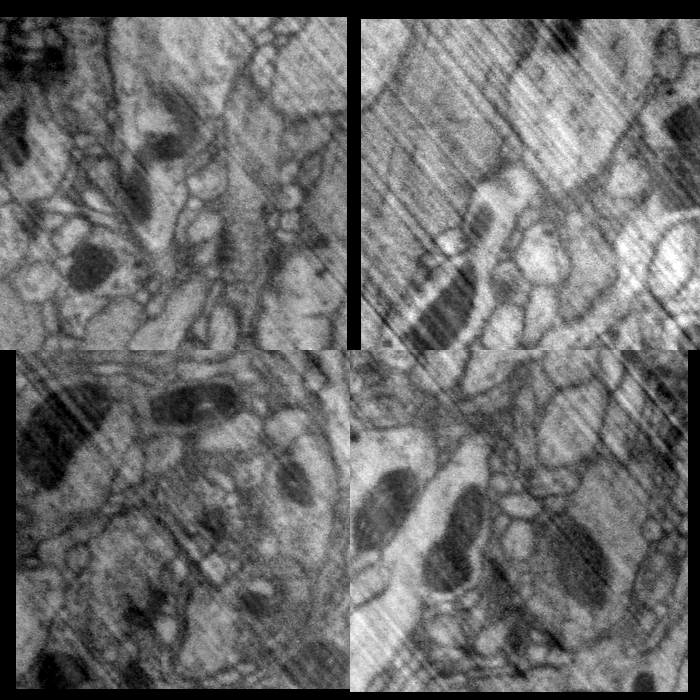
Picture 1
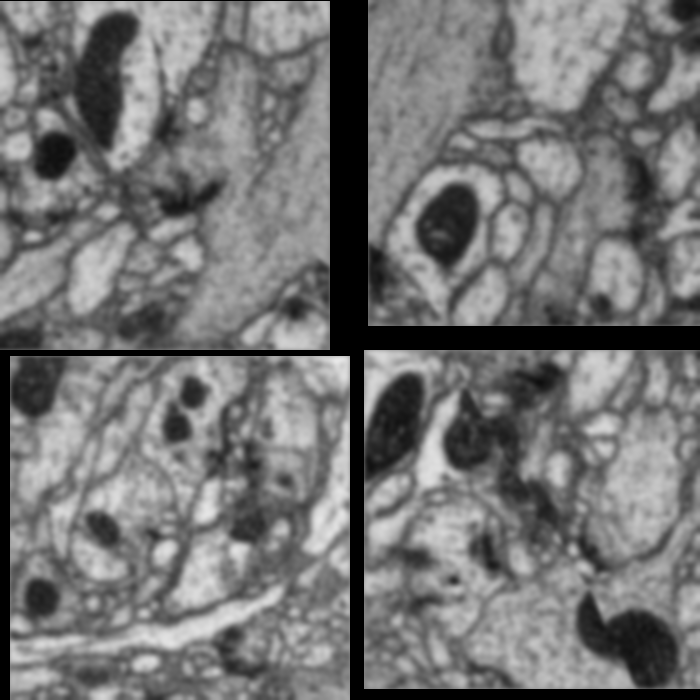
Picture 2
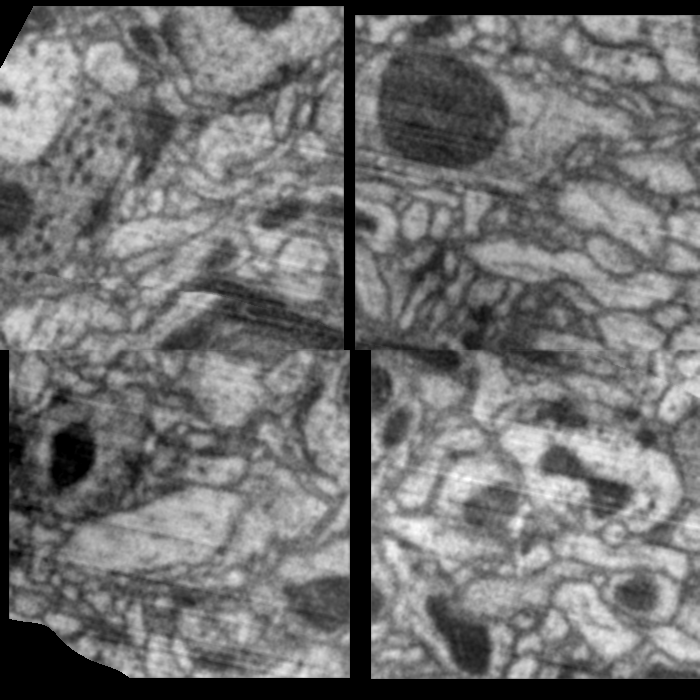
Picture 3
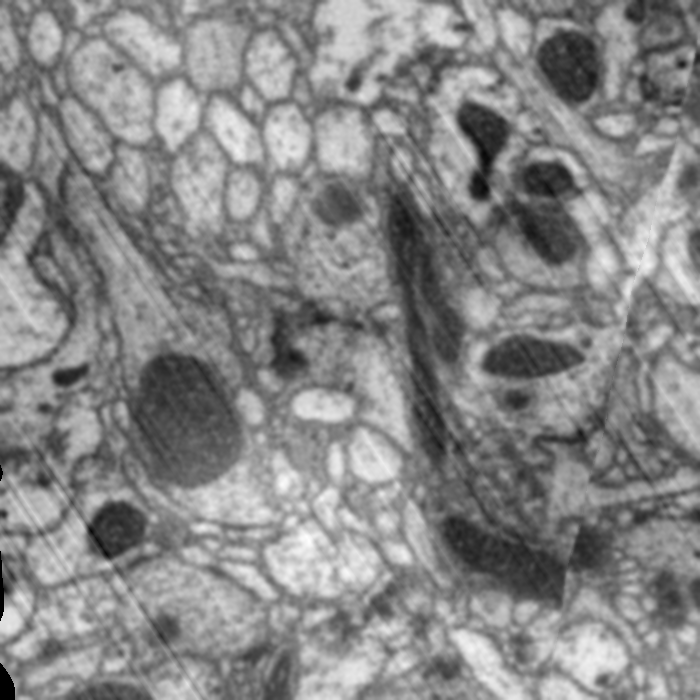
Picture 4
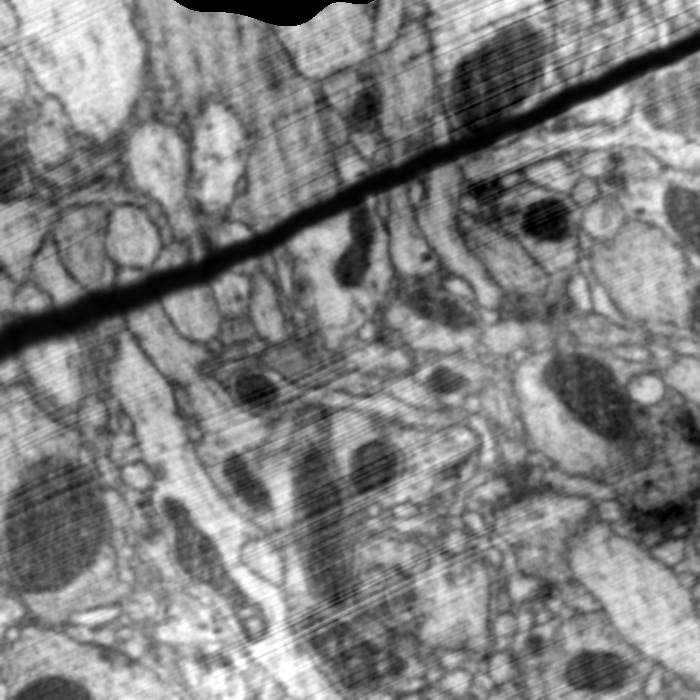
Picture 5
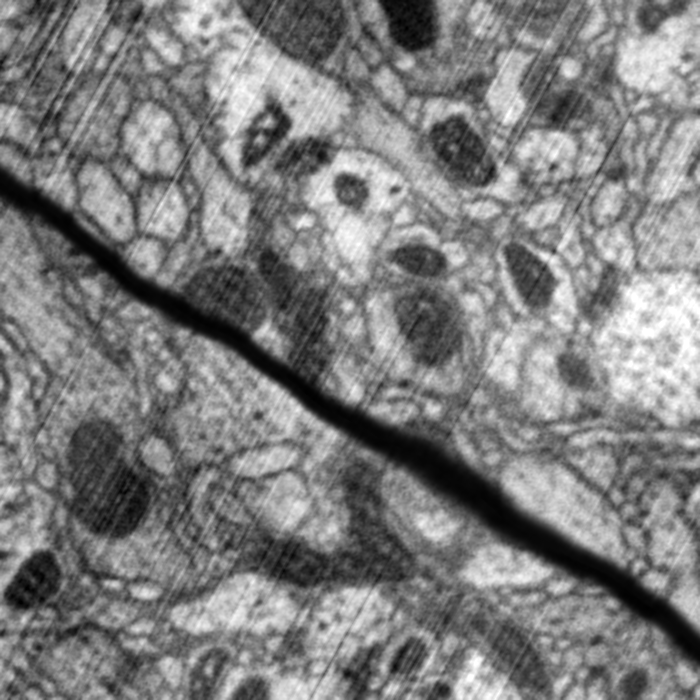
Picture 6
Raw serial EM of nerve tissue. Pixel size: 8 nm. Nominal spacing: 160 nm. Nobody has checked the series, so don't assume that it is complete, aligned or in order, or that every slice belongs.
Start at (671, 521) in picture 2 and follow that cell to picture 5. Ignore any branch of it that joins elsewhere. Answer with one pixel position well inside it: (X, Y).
(51, 522)

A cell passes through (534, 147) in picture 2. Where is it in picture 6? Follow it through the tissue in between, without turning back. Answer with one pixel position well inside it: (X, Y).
(151, 140)

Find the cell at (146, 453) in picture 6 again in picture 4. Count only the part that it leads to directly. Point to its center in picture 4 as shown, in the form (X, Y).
(249, 404)

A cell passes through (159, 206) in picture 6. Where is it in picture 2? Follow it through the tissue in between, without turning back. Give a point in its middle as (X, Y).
(511, 225)

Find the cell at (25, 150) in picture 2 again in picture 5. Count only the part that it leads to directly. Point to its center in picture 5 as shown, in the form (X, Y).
(559, 175)

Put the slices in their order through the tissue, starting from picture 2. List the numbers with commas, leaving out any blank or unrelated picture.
2, 1, 5, 3, 4, 6

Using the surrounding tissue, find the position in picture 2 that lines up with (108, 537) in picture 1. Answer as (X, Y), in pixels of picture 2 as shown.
(96, 460)

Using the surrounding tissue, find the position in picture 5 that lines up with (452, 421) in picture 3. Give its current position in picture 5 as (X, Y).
(360, 376)

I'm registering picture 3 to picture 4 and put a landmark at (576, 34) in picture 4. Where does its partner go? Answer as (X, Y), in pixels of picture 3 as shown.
(664, 616)

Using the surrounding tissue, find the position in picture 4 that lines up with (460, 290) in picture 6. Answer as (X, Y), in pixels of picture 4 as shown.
(570, 203)

